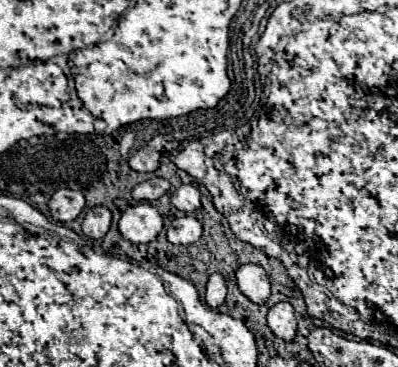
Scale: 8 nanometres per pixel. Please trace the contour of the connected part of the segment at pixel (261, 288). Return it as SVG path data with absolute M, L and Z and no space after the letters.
M243 264L237 270L237 284L241 292L255 304L265 304L271 296L271 286L265 270L257 264Z

